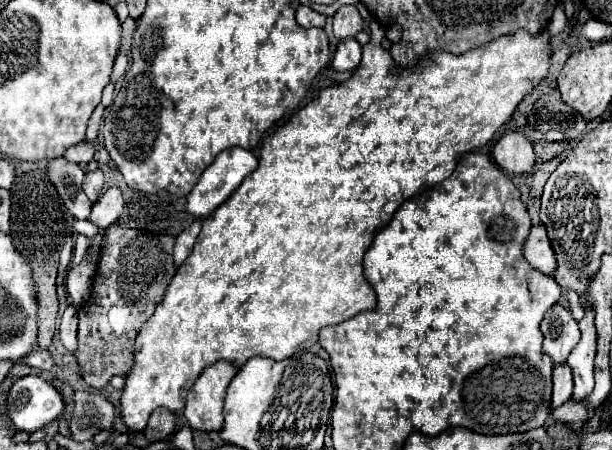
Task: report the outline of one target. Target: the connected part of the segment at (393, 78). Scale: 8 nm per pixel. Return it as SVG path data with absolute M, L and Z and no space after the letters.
M520 30L514 36L502 36L494 42L490 42L488 46L474 48L474 50L464 52L460 56L446 54L446 52L429 53L426 60L420 62L420 68L400 70L394 66L394 60L392 60L388 50L368 42L362 48L362 62L350 80L336 84L336 86L330 86L330 88L324 88L316 100L306 104L286 124L278 126L270 138L266 138L262 142L258 168L244 178L240 188L222 206L218 206L208 218L204 218L202 232L198 234L198 240L196 240L190 256L186 258L186 262L182 266L178 266L172 282L166 288L162 302L156 306L156 310L148 318L148 322L142 324L142 328L136 336L134 366L126 374L126 384L124 384L122 398L120 398L120 416L130 432L142 432L146 428L150 414L156 408L166 408L168 412L174 412L174 414L180 412L184 408L188 390L192 388L192 384L198 380L198 376L204 372L206 366L212 366L220 360L226 360L232 366L240 368L254 356L284 360L284 358L294 356L298 350L306 352L308 348L312 348L318 342L318 332L322 328L344 322L362 310L374 310L376 294L362 274L362 256L370 248L378 230L382 230L386 226L386 222L390 222L390 218L402 206L402 202L406 202L412 196L420 194L422 190L446 180L454 172L458 158L462 154L484 146L496 134L496 130L512 116L514 108L522 102L522 98L526 94L530 94L532 88L546 76L546 72L550 68L550 40L548 40L546 30L538 36L532 36L532 34L526 34Z

